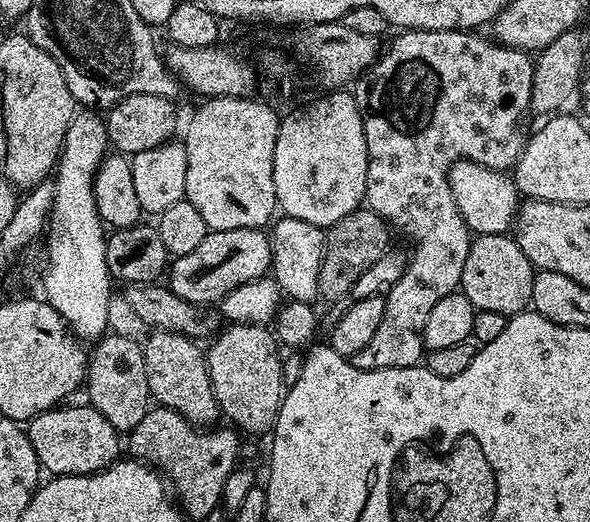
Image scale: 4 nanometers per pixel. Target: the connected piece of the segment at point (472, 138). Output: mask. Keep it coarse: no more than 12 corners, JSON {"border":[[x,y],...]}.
{"border":[[408,29],[352,92],[365,204],[418,244],[357,369],[424,357],[472,234],[448,176],[522,154],[535,58]]}

